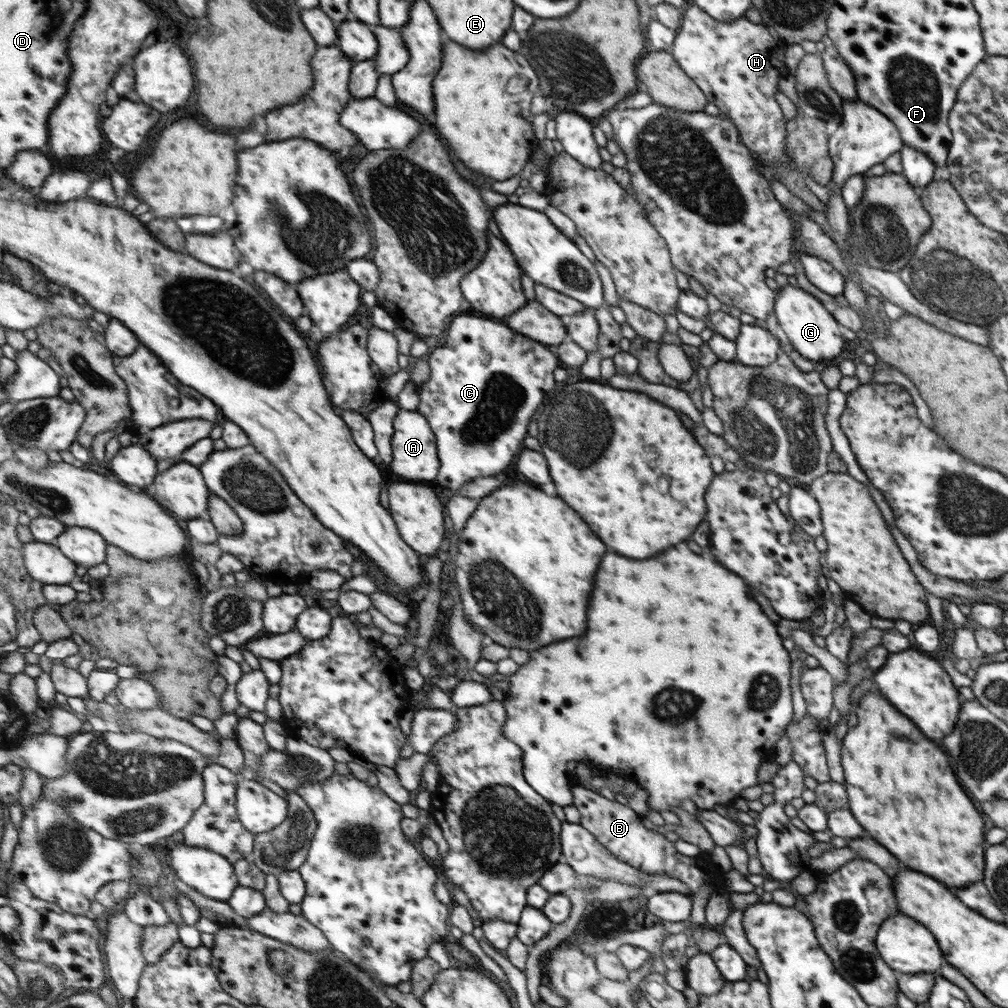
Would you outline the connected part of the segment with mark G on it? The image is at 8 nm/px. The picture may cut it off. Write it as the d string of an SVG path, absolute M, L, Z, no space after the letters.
M785 285L777 290L776 306L773 308L773 314L777 322L784 328L786 339L803 358L807 358L811 362L818 360L832 360L837 357L843 348L843 338L839 334L838 321L833 320L827 310L819 304L819 300L815 300L813 296L809 296L807 292L801 288L795 288L791 285Z

